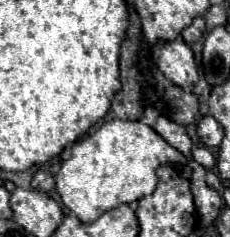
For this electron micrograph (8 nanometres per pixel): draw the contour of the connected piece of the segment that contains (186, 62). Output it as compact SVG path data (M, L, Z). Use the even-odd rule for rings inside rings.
M177 38L161 48L155 64L165 74L167 80L181 86L183 90L193 88L193 84L199 79L193 52L181 38Z

